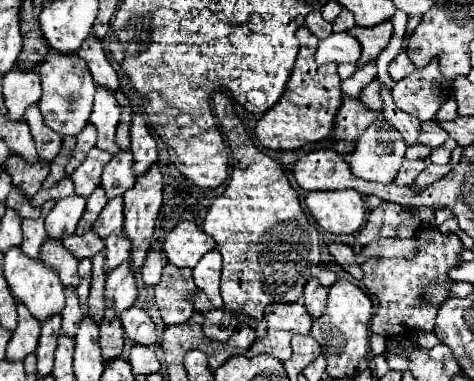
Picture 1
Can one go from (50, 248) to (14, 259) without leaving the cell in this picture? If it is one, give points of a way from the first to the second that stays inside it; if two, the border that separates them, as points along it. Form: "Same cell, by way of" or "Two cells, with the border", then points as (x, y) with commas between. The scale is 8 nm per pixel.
Two cells, with the border (39, 256), (44, 261), (44, 264), (46, 266), (52, 267), (52, 270), (56, 270), (56, 272), (59, 274), (60, 282), (63, 282), (64, 286)

